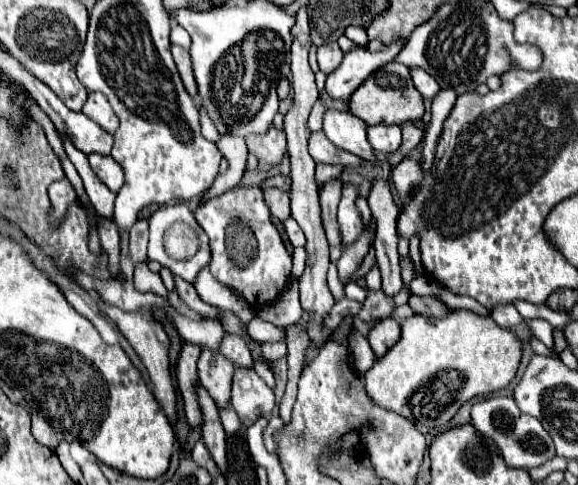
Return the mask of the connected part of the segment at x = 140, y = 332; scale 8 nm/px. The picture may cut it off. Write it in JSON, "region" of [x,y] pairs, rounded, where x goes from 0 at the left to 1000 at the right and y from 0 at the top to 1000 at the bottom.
{"region":[[[168,623],[168,627],[206,672],[209,689],[223,701],[223,709],[234,718],[234,726],[247,742],[247,751],[251,751],[251,759],[254,759],[254,767],[261,775],[261,788],[265,788],[265,816],[282,837],[282,849],[289,854],[292,874],[303,882],[303,874],[306,874],[306,812],[303,812],[303,796],[299,796],[296,767],[292,767],[292,697],[289,697],[282,672],[265,656],[265,647],[258,639],[213,643],[206,635],[182,631],[178,623]]]}

